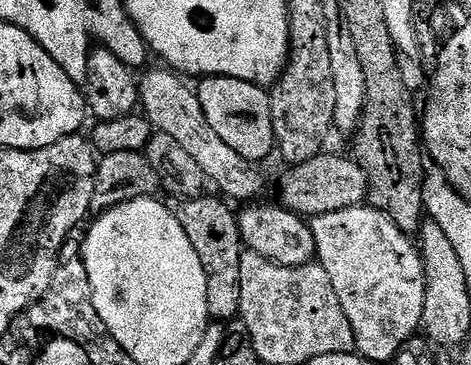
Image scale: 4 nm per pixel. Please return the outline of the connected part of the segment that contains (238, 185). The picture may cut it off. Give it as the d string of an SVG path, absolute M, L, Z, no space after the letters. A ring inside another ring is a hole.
M159 68L160 70L149 69L145 78L139 79L140 88L140 106L142 107L143 117L147 118L152 124L153 131L165 134L174 139L185 152L193 158L198 164L198 168L202 168L205 179L209 183L212 182L217 186L219 193L225 199L233 200L237 198L240 204L248 204L256 198L264 190L264 174L260 171L261 167L254 162L247 162L242 156L238 156L238 152L234 152L234 148L230 148L230 144L226 144L222 140L222 136L218 136L218 132L214 132L214 128L210 128L210 120L206 120L206 112L202 112L202 104L200 103L199 93L195 89L192 90L187 86L185 79L181 75L173 72L168 68Z

